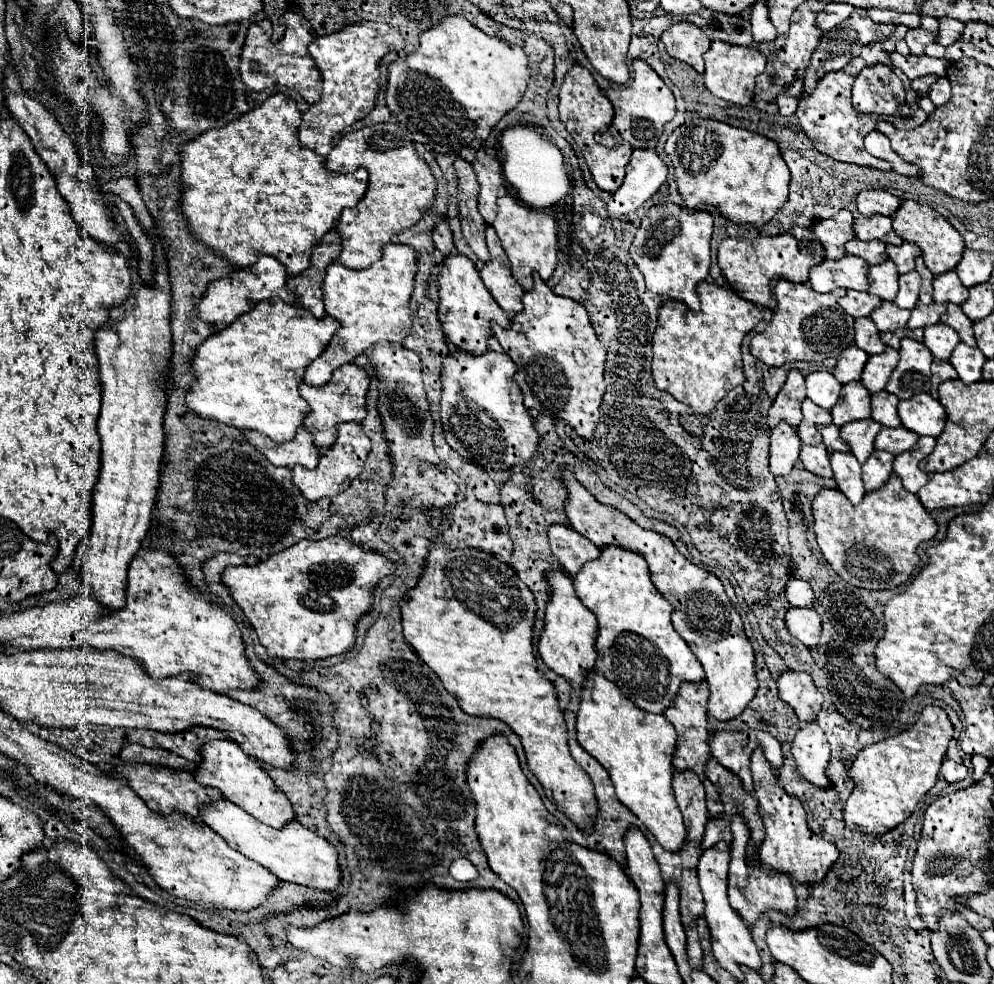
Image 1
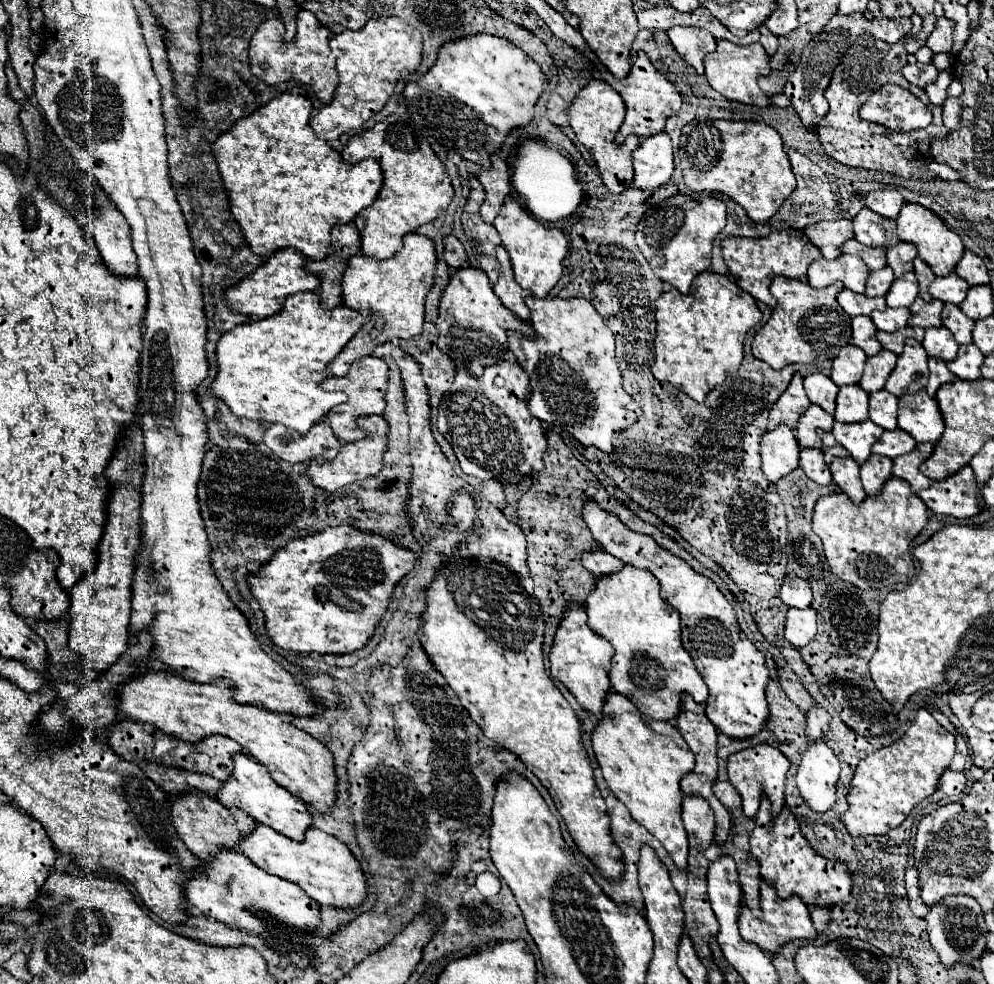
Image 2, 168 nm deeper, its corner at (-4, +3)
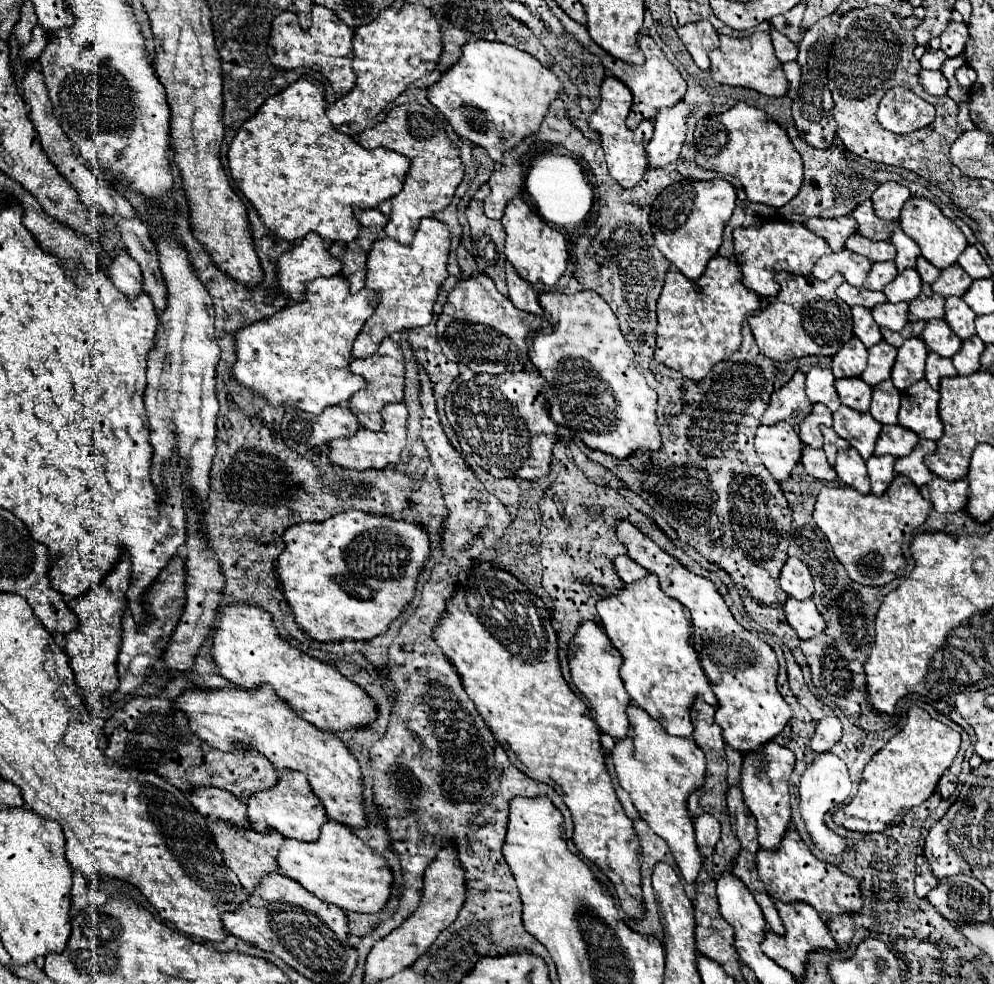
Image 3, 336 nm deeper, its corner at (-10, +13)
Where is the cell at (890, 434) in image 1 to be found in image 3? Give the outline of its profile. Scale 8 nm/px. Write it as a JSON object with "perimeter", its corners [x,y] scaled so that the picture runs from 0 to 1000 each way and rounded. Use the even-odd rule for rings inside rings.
{"perimeter":[[[899,431],[899,433],[887,433],[887,439],[881,447],[881,459],[879,461],[897,461],[901,465],[907,465],[911,463],[918,453],[924,449],[924,441],[911,437],[909,433],[905,431]]]}

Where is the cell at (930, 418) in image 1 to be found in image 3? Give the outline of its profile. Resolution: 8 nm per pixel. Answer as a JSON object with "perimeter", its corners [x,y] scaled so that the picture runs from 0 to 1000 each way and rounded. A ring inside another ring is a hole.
{"perimeter":[[[932,386],[918,390],[911,398],[907,398],[903,431],[909,435],[915,435],[926,445],[946,447],[950,441],[950,435],[944,423],[944,407],[946,407],[946,400],[938,396],[938,392]]]}

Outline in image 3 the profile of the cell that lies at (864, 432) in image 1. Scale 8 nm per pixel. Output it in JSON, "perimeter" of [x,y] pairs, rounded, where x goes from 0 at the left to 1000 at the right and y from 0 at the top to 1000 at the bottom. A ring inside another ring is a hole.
{"perimeter":[[[845,413],[839,419],[837,435],[845,445],[853,447],[869,467],[873,467],[879,461],[879,451],[887,437],[887,431],[883,431],[877,425],[877,421],[867,421],[867,419],[855,417],[853,413]]]}

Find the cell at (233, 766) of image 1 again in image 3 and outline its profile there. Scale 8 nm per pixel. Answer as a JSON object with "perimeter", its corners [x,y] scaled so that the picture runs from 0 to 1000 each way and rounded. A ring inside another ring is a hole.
{"perimeter":[[[284,783],[280,787],[280,795],[270,803],[262,803],[254,807],[247,819],[249,819],[249,835],[256,843],[276,841],[284,850],[310,854],[310,856],[318,854],[322,848],[322,839],[330,835],[328,823],[324,815],[318,811],[318,807],[312,803],[308,789],[298,783]]]}

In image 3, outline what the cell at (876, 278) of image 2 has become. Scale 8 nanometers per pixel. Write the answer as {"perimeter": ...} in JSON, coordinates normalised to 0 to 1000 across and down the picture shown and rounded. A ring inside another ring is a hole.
{"perimeter":[[[881,266],[877,268],[877,274],[873,278],[873,285],[869,287],[869,293],[873,295],[889,295],[889,291],[893,287],[897,287],[901,283],[903,274],[899,266]]]}

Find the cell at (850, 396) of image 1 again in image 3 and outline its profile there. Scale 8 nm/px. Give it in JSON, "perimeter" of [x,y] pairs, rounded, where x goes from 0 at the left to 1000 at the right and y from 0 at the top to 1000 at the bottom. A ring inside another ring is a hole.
{"perimeter":[[[847,384],[841,386],[841,396],[849,413],[873,419],[875,417],[875,404],[877,404],[877,392],[873,392],[867,384]]]}

